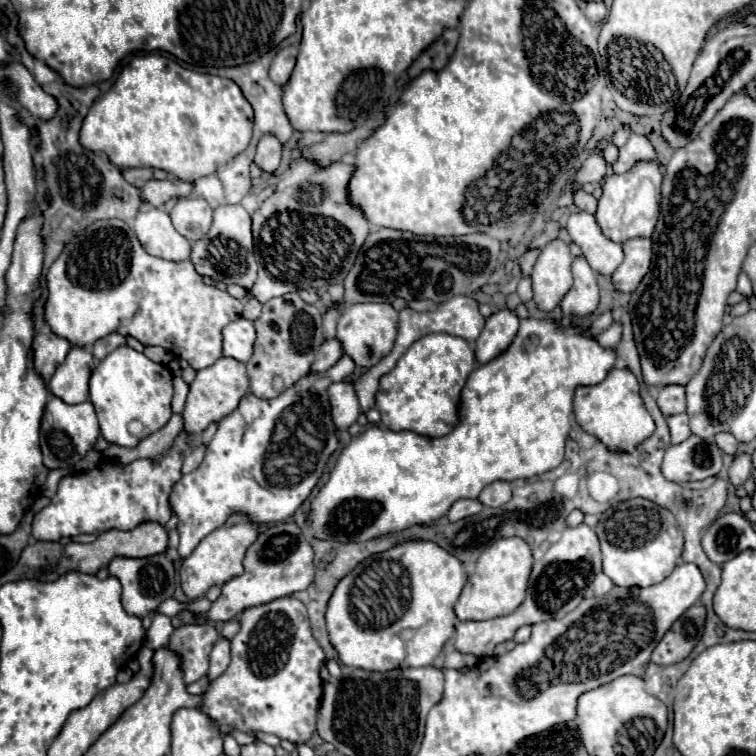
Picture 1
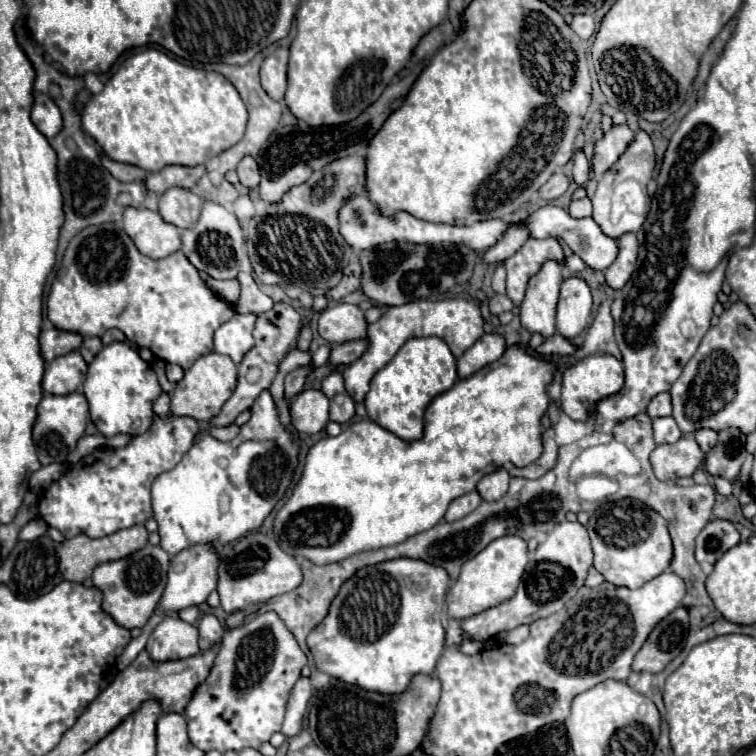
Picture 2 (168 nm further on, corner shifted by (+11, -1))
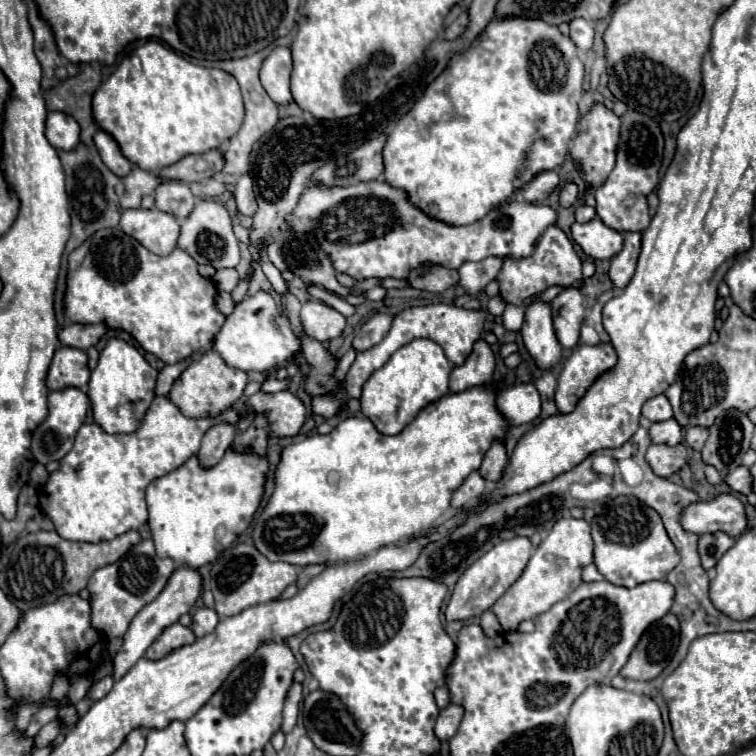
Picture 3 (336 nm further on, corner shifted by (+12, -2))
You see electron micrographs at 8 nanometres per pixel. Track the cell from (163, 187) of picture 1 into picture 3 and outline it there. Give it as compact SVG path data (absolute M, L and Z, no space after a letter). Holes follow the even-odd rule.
M208 151L202 155L188 155L180 159L178 163L166 167L160 171L160 177L168 181L182 181L182 183L194 183L204 181L216 173L222 171L224 159L220 157L220 151Z

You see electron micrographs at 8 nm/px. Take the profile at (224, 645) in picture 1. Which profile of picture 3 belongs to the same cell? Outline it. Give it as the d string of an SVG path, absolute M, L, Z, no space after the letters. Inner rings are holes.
M202 607L192 617L192 631L194 631L194 635L198 639L204 637L204 635L208 635L208 633L212 633L216 629L216 625L218 625L218 615L216 615L214 609Z

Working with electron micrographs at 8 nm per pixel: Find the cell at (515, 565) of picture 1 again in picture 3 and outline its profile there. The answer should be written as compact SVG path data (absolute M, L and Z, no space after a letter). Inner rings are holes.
M514 537L508 541L502 541L494 545L486 555L482 555L476 563L472 563L462 577L458 579L452 597L446 605L446 621L458 621L458 619L470 619L480 617L486 609L490 609L506 591L508 587L524 573L528 559L532 555L532 545L528 537Z

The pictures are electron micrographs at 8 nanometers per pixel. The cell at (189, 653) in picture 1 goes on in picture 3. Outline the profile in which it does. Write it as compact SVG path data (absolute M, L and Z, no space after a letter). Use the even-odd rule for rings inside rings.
M172 623L170 627L166 627L160 637L148 647L146 651L146 657L148 659L162 659L166 657L168 653L172 653L174 649L180 649L184 645L192 645L196 641L194 633L190 627L184 627L180 623Z

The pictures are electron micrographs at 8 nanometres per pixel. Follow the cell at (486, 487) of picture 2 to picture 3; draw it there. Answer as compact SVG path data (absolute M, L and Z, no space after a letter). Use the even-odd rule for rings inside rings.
M494 441L494 445L488 449L488 453L484 455L484 461L480 465L480 475L488 481L488 483L498 483L500 477L504 475L504 469L508 465L508 457L506 457L506 449L502 441Z

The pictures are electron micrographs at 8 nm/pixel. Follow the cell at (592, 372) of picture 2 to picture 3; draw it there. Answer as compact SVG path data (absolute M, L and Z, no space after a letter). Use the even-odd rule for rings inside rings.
M610 343L598 347L586 347L572 351L564 361L556 387L556 407L560 413L572 413L576 403L586 395L592 383L616 365L616 351Z

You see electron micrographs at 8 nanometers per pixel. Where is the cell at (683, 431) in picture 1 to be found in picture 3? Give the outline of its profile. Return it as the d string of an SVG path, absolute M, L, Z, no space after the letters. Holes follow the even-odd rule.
M676 419L652 423L650 439L652 439L652 443L678 445L678 443L682 443L682 427L676 423Z

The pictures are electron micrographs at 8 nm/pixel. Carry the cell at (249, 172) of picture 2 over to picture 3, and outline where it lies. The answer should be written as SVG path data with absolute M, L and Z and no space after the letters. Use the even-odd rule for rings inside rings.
M240 175L236 189L234 189L234 199L238 205L238 211L242 215L254 215L256 211L256 197L252 191L252 179L250 175Z

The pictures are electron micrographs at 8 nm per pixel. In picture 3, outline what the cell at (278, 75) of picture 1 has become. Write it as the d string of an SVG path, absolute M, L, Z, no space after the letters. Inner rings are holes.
M274 47L270 55L264 59L260 69L260 81L266 93L274 103L288 105L292 101L290 95L290 71L292 71L292 59L290 49L286 47Z

